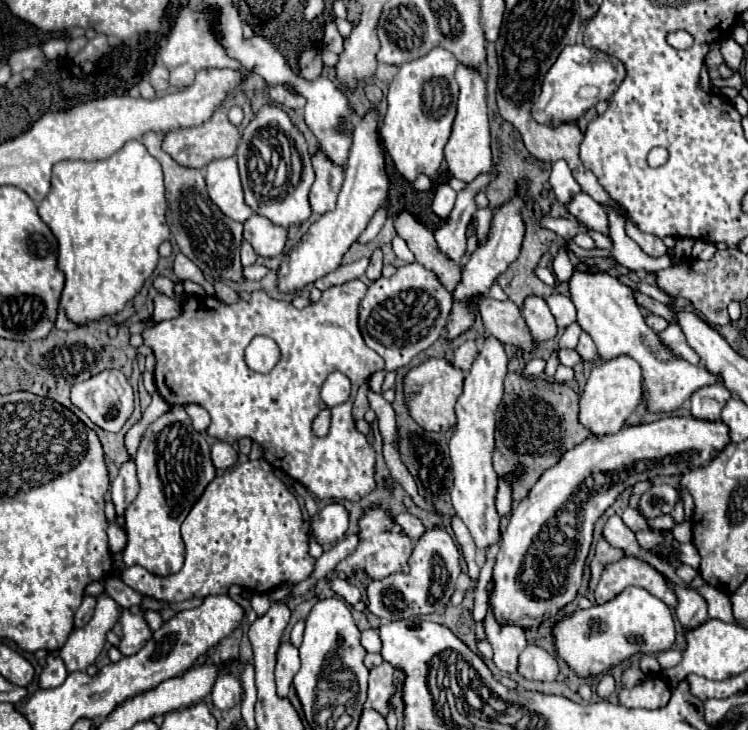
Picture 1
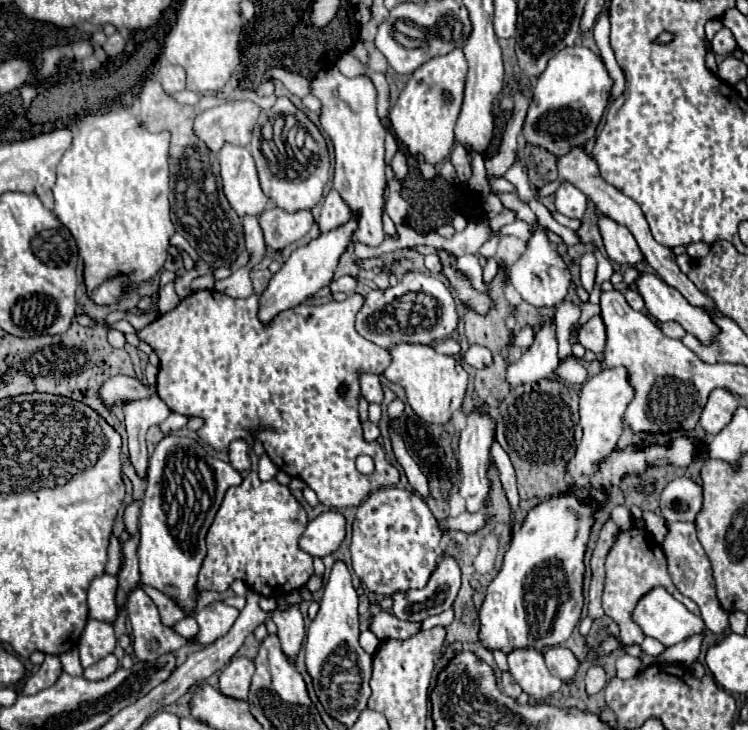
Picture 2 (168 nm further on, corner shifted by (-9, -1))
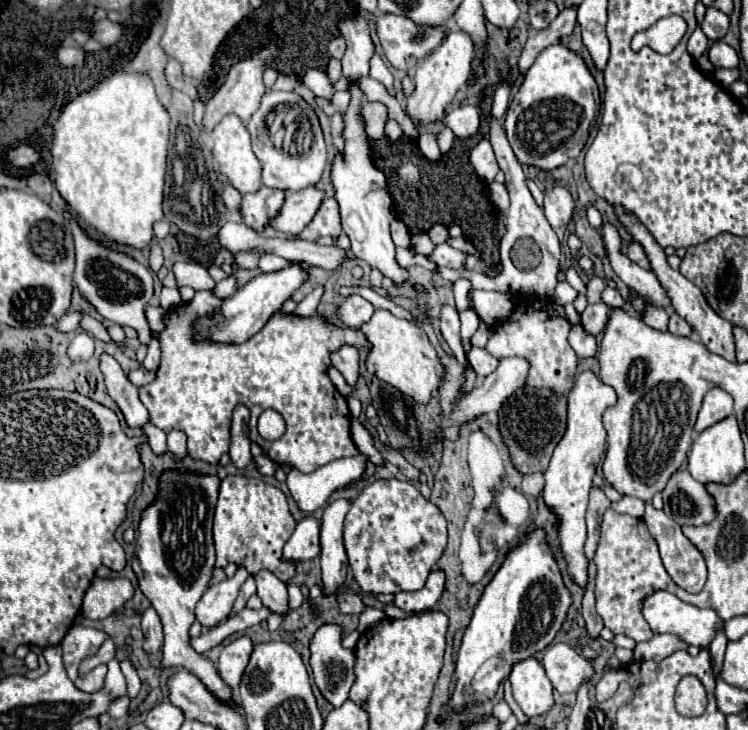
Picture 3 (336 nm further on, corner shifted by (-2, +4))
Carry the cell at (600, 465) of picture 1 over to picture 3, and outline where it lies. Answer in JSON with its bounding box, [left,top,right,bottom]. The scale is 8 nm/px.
[451,534,571,710]

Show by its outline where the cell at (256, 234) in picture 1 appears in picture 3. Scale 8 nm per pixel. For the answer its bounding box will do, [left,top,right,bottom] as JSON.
[269,186,323,234]

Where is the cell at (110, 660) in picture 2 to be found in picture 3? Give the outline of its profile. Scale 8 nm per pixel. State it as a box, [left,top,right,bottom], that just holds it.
[75,664,107,692]

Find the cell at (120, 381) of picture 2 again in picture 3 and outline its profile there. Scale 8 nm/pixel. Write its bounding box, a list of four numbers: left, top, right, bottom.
[127,368,149,388]

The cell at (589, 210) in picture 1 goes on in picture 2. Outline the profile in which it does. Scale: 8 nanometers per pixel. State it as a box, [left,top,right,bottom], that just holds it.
[600,215,644,265]

